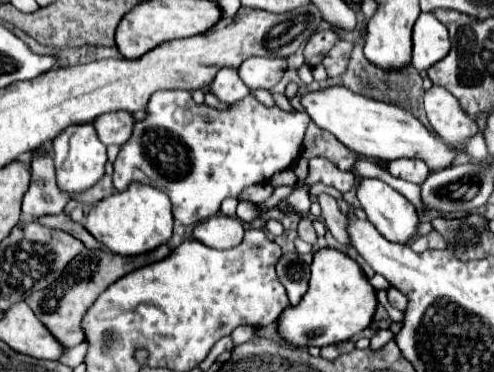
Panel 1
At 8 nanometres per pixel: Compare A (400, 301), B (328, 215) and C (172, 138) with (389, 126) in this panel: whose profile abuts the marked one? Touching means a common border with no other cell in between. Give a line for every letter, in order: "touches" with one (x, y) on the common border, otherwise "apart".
A: apart
B: apart
C: touches (308, 115)

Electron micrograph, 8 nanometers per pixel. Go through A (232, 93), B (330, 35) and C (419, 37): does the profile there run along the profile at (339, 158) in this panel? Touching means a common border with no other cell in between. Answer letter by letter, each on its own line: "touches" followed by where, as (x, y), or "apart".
A: apart
B: apart
C: apart

